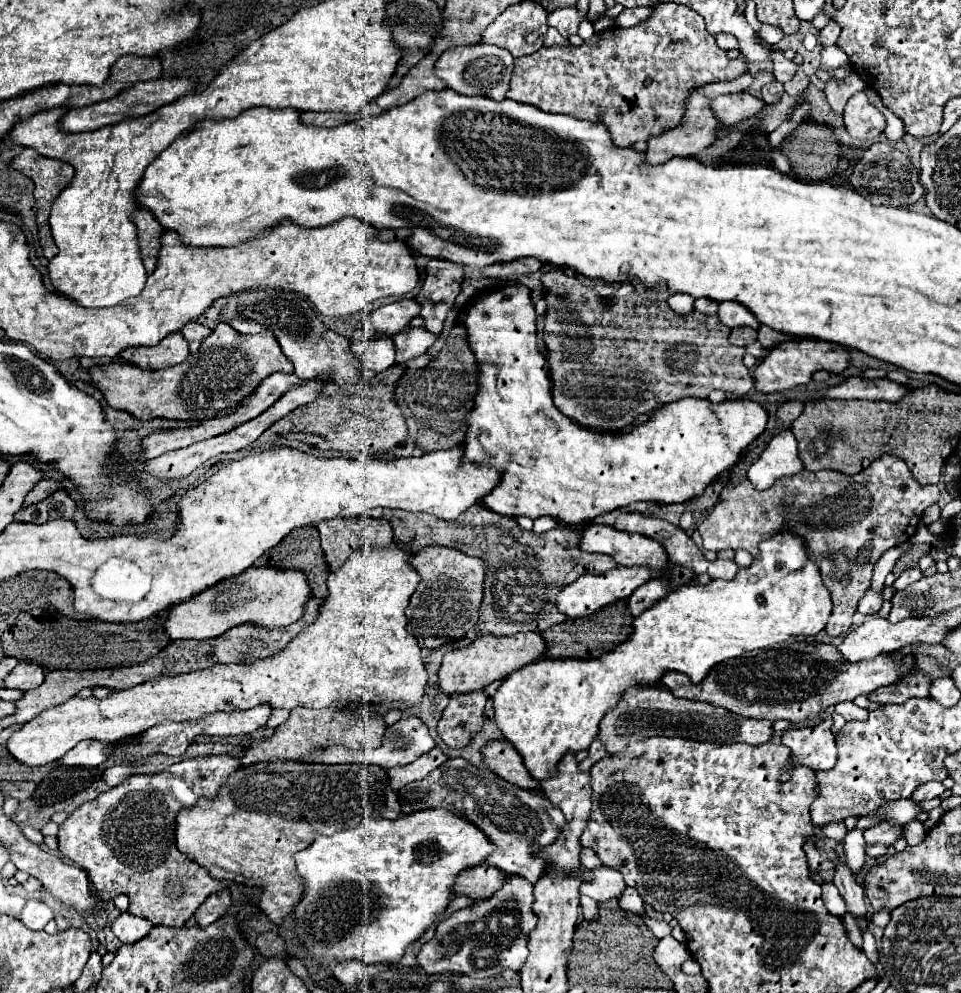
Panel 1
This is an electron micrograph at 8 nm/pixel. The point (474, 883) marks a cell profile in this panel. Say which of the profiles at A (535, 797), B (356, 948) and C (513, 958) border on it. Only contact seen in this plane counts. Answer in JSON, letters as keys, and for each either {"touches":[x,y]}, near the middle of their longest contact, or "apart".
{"A":{"touches":[497,867]},"B":{"touches":[465,871]},"C":{"touches":[494,892]}}

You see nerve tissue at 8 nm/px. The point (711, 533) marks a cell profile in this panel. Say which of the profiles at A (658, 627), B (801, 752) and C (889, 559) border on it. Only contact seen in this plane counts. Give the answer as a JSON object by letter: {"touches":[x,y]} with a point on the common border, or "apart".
{"A":{"touches":[810,559]},"B":"apart","C":{"touches":[881,556]}}

